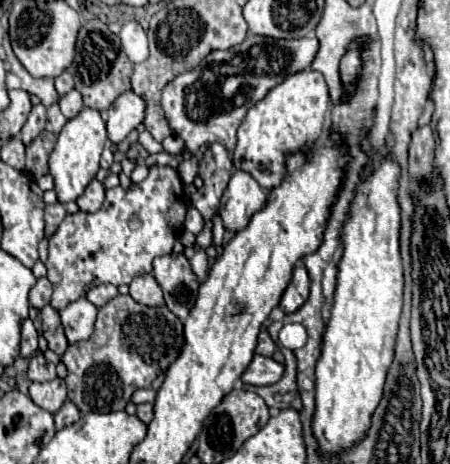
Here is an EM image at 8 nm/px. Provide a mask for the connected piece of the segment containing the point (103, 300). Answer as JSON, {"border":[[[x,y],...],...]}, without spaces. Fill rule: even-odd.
{"border":[[[102,283],[102,285],[96,285],[96,287],[92,287],[90,291],[88,291],[88,301],[92,303],[92,305],[96,305],[96,307],[104,307],[112,297],[116,297],[118,295],[118,289],[114,287],[114,285],[110,285],[110,283]]]}

